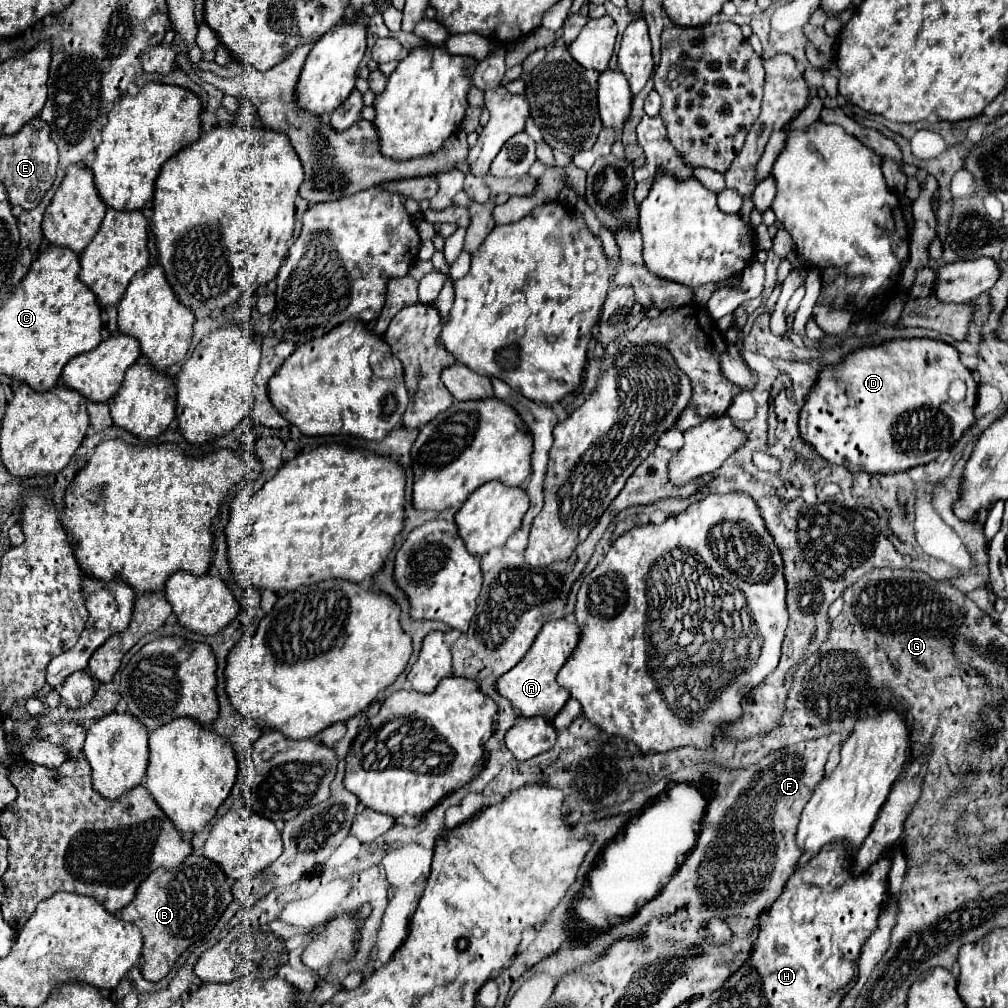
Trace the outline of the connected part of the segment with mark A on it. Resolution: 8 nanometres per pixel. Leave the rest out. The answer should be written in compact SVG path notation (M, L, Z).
M557 619L557 621L545 623L543 629L539 631L539 635L535 637L533 647L529 649L525 659L521 659L521 663L517 663L517 667L507 671L495 683L497 691L503 697L507 697L523 717L541 715L541 717L553 721L555 715L563 709L563 705L569 699L569 691L559 687L555 677L557 677L559 669L567 663L567 659L573 655L573 651L577 649L579 637L581 637L581 631L579 631L577 623L569 623L567 619Z

